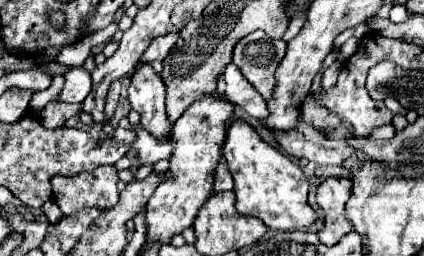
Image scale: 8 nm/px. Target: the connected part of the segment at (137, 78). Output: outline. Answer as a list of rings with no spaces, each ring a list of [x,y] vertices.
[[[148,64],[136,66],[128,86],[128,102],[140,114],[142,126],[158,140],[166,142],[170,138],[172,124],[164,110],[166,86],[162,78]]]

